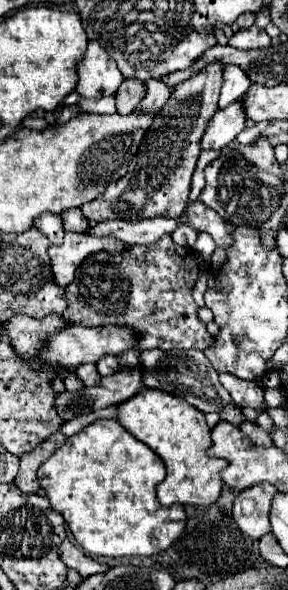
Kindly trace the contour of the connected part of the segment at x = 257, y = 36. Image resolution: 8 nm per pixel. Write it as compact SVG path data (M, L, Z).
M253 25L253 27L243 29L237 35L233 35L229 39L229 45L237 47L237 49L265 49L271 45L271 37L263 29Z

